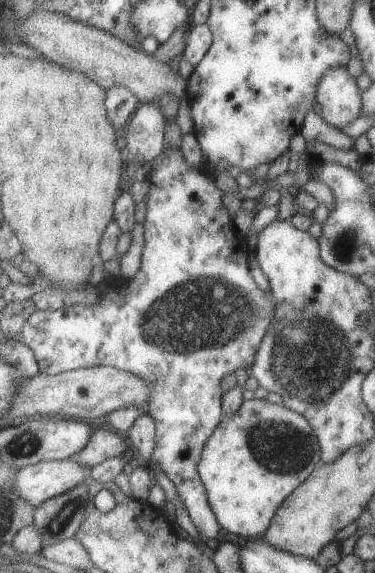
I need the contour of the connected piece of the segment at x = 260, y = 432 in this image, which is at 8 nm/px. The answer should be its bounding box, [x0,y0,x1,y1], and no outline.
[201,399,323,539]

